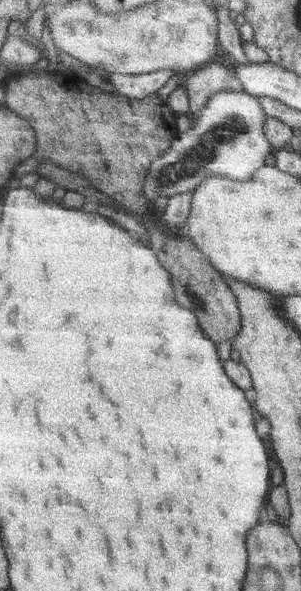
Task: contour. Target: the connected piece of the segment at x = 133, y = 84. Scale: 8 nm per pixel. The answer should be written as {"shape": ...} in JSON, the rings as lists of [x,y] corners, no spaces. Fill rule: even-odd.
{"shape":[[[173,69],[143,75],[110,73],[109,84],[115,87],[118,94],[140,100],[155,94],[155,91],[159,91],[161,87],[165,87],[175,73],[176,70]]]}

